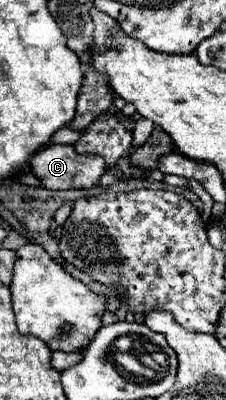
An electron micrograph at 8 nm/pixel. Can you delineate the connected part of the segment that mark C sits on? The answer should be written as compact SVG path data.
M50 144L30 158L30 170L48 190L68 190L68 188L92 188L104 174L104 164L100 160L84 160L76 156L72 146Z

